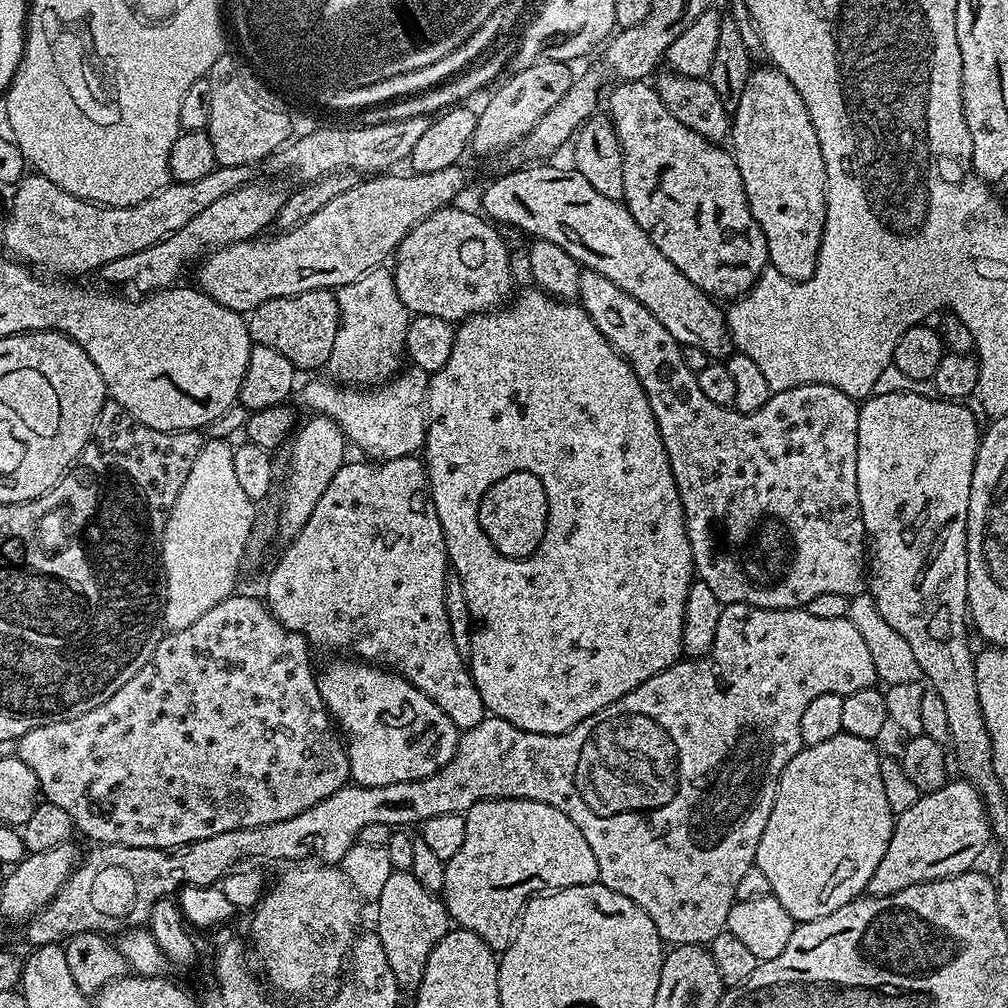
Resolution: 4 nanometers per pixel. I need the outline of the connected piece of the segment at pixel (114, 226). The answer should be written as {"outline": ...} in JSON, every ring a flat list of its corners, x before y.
{"outline":[[255,164,242,166,217,166,206,178,198,178,194,182,170,182,162,190,158,190,150,198,138,202,134,206,106,206,94,200,83,200,58,186,48,176,39,174,21,175,20,183,15,185,12,205,8,208,8,217,4,220,4,244,7,255,37,269,49,268,64,278,84,278,87,272,95,273,103,264,111,260,126,258,126,254,134,254,138,250,146,250,158,242,162,242,170,234,182,230,190,218,198,218,206,206,218,202,218,198,238,190,244,184,253,183,257,179]]}

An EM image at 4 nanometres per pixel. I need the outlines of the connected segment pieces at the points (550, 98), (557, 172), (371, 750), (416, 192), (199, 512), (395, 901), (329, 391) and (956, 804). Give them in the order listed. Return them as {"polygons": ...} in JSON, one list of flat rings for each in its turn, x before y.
{"polygons":[[[543,60,534,66,526,66,526,70,513,71,512,77,485,102,484,109,479,109,470,145,471,151,476,151,480,156,488,156,491,152,503,153,513,144,518,144,523,136,530,134,536,123,546,114,550,114,550,110,554,110,554,106,558,106,562,98,566,98,566,90,570,90,574,79,574,72,568,68,571,67,562,60]],[[525,166,515,170,505,171,505,176,500,176,484,192,483,215,489,221,503,226,509,224,520,228,529,237,546,242,554,242,554,246,562,246,570,258,574,258,577,264,583,266,587,271,602,274,602,278,610,278,614,286,622,286,630,298,638,298,681,346,698,346,709,358,727,358,732,355,734,345,732,334,728,330,726,312,723,307,719,308,717,301,702,291,634,222,634,218,629,214,627,207,621,201,606,198,606,194,598,194,586,178,575,170,567,172,564,168,542,168,546,166]],[[356,658,344,659,348,660,326,665,324,673,317,675,316,685,329,716,346,737,349,777,365,788,421,780,442,770,458,750,461,729,395,671]],[[452,164,438,171,410,172,406,173,408,176,388,172,375,175,378,177,370,180,357,181,353,188,338,194,338,198,330,198,330,202,318,210,318,214,310,214,310,218,303,220,296,228,277,231,277,236,265,235,263,238,234,242,208,253,199,265,199,287,214,298,214,302,241,314,250,314,270,298,297,296,306,290,319,288,335,290,343,284,354,282,372,268,383,265,413,226,455,201,453,199,468,184,468,174,463,168,463,165]],[[205,439,194,466,174,502,168,521,164,527,162,541,162,579,164,581,164,626,177,632,202,618,206,610,218,606,228,596,233,595,236,575,240,572,240,559,246,556,248,539,252,537,252,526,258,519,257,505,246,498,242,485,234,471,234,448,224,440]],[[394,870,386,881,382,894,378,894,378,898,374,901,374,908,376,908,374,931,382,942,382,950,386,950,386,962,390,962,394,978,401,989,419,988,422,976,426,974,426,962,430,962,434,946,438,946,450,931,448,907,437,893,422,886,422,882,414,878,411,870,407,872]],[[408,366,381,385,360,389,357,385,323,379,302,384,296,398,310,408,309,411,331,417,343,429,347,441,368,455,365,457,379,462,415,455,423,449,429,373]],[[963,778,950,780,937,791,923,793,914,806,897,815,893,823,890,844,878,864,878,869,871,875,866,889,867,895,894,894,906,886,924,884,926,881,956,876,958,873,969,871,991,840,987,812,977,788]]]}

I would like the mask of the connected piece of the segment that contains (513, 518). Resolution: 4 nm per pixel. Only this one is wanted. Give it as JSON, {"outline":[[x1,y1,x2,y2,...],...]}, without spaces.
{"outline":[[529,471,504,475,479,500,478,516,483,532,504,557,519,560,532,556,541,544,548,521,548,499,542,480]]}

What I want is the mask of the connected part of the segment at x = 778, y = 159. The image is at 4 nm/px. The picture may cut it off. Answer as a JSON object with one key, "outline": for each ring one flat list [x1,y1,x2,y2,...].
{"outline":[[757,67,749,74,742,100,732,116,730,151,742,178,750,210,760,223,760,229,766,238,769,265,788,280,799,282,814,274,816,255,820,253,828,205,826,166,822,162,818,134,810,122,810,114,806,110,802,94,794,90,794,82,790,82,790,78,786,78,786,74,782,74,779,68,767,67]]}

